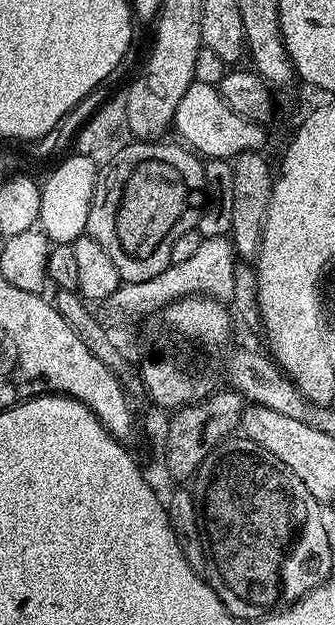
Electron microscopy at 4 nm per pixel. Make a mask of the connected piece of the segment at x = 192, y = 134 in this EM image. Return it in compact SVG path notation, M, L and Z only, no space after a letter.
M194 82L187 90L187 94L183 94L183 102L179 102L177 113L172 122L175 132L177 128L178 134L182 136L180 139L192 151L205 154L209 148L209 115L217 116L217 128L221 131L221 145L215 152L216 159L232 161L241 152L261 152L264 149L266 127L264 123L248 120L239 114L228 111L220 91L216 87L208 88L201 82Z

